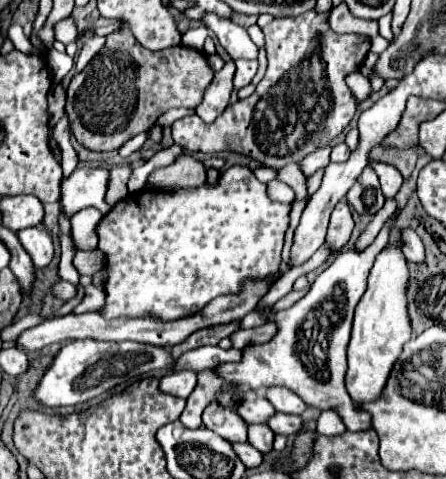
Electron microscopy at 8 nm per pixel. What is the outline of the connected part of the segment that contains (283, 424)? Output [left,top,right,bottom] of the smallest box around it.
[267,413,303,435]

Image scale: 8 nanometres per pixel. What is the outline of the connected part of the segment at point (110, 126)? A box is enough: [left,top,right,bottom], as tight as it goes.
[65,29,213,151]

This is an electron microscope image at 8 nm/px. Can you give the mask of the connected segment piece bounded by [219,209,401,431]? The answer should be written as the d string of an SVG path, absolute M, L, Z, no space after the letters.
M397 209L377 239L365 251L341 251L335 261L317 275L311 283L311 289L303 299L299 299L293 307L277 311L271 315L271 321L277 325L277 333L269 343L263 345L247 345L241 349L241 359L223 363L219 367L219 375L225 381L237 381L243 389L267 389L267 387L287 387L297 393L309 407L317 409L337 409L341 419L345 421L349 431L363 431L371 427L369 413L359 413L353 409L353 401L345 391L345 345L351 337L351 321L353 309L365 293L367 275L373 267L377 253L387 245L387 229L391 229L395 217L401 209Z

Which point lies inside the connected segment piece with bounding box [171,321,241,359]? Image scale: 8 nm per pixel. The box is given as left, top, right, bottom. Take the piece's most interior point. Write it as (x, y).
(210, 335)

